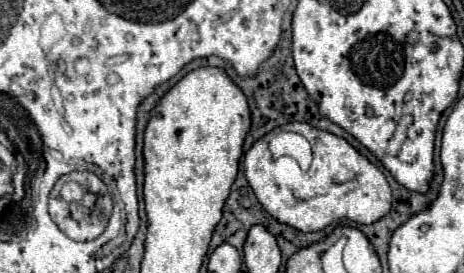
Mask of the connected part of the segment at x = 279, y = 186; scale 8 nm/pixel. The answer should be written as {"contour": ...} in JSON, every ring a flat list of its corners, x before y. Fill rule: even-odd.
{"contour":[[289,122,259,138,245,154,243,166,247,182,261,206,275,220,301,232,315,232,343,218,359,224,371,224,391,210,391,188,383,172,359,154,345,138,319,130,307,122],[279,130,301,132,301,136,309,140,313,148,313,164,307,172,303,172,295,160,271,158,267,144]]}

